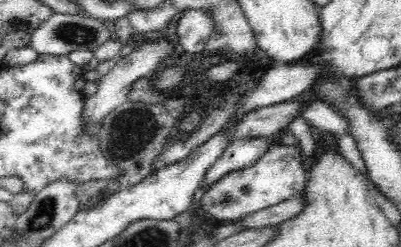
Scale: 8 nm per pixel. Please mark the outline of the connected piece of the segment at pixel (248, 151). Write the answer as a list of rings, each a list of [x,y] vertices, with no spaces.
[[[283,130],[273,136],[232,141],[221,157],[209,167],[199,188],[203,185],[209,187],[230,171],[255,165],[257,159],[269,149],[269,145],[277,144],[283,139],[285,132],[286,130]]]

